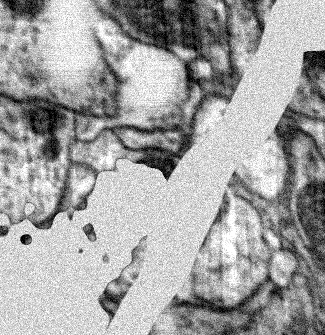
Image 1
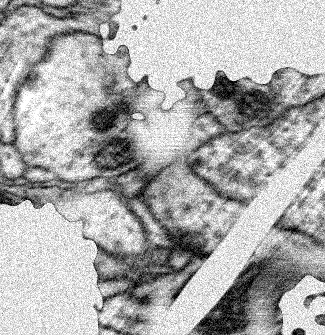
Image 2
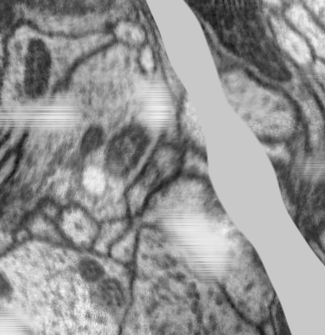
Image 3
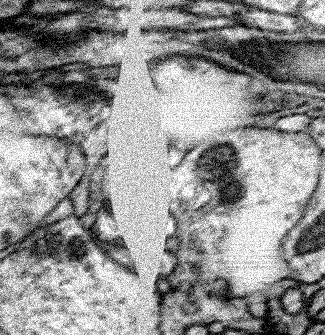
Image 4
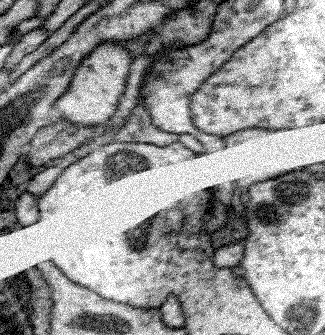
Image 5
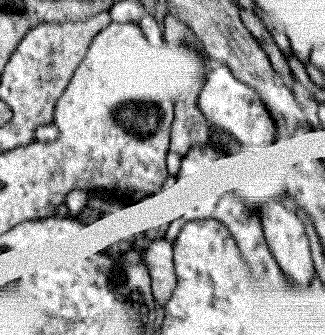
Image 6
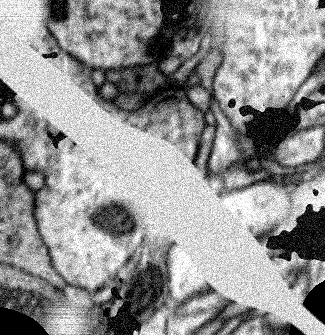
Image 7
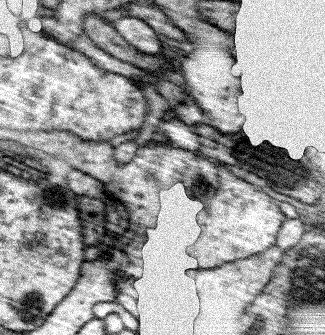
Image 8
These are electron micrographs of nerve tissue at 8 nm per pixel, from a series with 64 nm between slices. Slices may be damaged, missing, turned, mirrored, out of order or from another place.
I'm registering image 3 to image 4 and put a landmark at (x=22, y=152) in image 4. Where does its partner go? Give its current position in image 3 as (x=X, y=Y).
(x=199, y=280)

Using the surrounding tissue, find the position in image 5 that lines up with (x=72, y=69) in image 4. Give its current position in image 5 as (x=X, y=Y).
(x=157, y=29)

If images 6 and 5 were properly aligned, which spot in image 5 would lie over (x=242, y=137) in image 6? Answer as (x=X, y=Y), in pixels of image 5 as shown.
(x=124, y=69)

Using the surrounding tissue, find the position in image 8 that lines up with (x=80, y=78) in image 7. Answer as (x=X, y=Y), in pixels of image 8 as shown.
(x=97, y=269)

